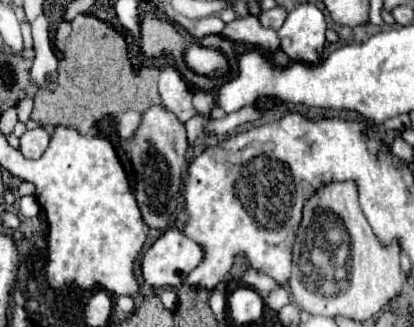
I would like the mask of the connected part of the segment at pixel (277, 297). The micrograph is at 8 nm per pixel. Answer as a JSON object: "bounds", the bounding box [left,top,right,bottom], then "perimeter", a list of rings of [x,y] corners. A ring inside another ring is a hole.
{"bounds":[266,286,290,310],"perimeter":[[[278,286],[276,290],[272,290],[268,296],[266,296],[266,304],[272,308],[272,310],[280,310],[284,304],[290,302],[290,292],[284,288],[284,286]]]}

